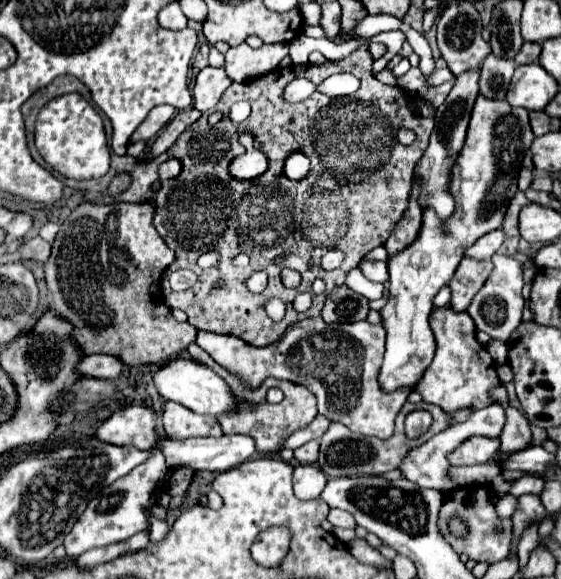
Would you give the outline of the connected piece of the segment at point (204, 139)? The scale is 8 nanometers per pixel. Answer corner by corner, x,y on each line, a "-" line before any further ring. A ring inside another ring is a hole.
362,47
340,61
306,67
290,65
270,71
270,75
260,75
250,83
232,83
224,91
216,109
202,113
202,117
192,123
180,135
180,139
162,157
156,159
156,163
144,163
128,155
118,156
112,153
112,165
102,179
60,179
68,187
78,187
86,191
86,201
100,201
104,199
104,191
108,189
110,181
120,173
128,173
130,185
118,195
110,195
110,199
128,203
154,203
154,225
166,245
176,251
176,263
172,263
168,271
190,269
198,275
196,285
180,293
168,289
164,281
164,303
170,309
182,309
188,315
188,321
200,331
236,335
250,345
262,347
278,341
290,323
318,317
330,291
344,285
348,271
354,269
368,251
386,243
392,229
408,209
412,169
426,151
432,127
434,119
418,117
418,113
410,107
408,91
394,85
384,85
372,75
372,57
368,53
368,47
-
342,71
356,75
362,83
360,89
350,97
330,99
316,91
310,99
298,105
290,105
282,99
284,87
296,77
314,75
314,83
318,85
326,77
-
242,99
252,105
252,113
244,123
232,123
226,113
232,103
-
212,113
222,113
220,123
214,127
208,125
208,117
-
400,127
412,129
416,133
416,141
412,145
404,147
398,143
396,133
-
240,131
254,133
254,147
262,151
268,159
268,169
260,177
248,181
240,181
230,175
230,163
244,153
244,147
238,143
-
292,151
304,151
310,157
310,175
302,181
290,181
282,171
284,159
-
344,153
376,153
376,157
366,159
370,163
376,163
376,167
368,163
358,165
360,155
348,155
348,159
344,159
-
170,157
182,163
182,173
176,179
160,181
158,163
-
212,249
220,253
220,263
216,269
204,271
196,265
196,259
-
330,249
344,251
346,259
338,271
328,273
322,271
318,263
320,257
-
238,253
246,253
250,257
250,267
236,269
232,265
232,257
-
280,255
284,255
282,265
274,265
274,259
-
310,261
314,263
312,269
308,267
-
284,267
296,269
302,275
302,285
298,289
286,289
280,283
280,271
-
254,271
268,273
268,287
264,289
264,293
260,293
262,303
254,303
258,301
258,295
252,295
244,285
-
318,277
326,281
324,295
314,296
312,307
304,313
298,313
292,307
294,297
298,293
310,291
312,281
-
218,279
224,279
222,289
212,287
-
272,291
274,297
282,297
282,301
286,297
286,321
274,323
266,315
264,305
268,299
272,299
-
196,297
204,297
210,301
196,303

